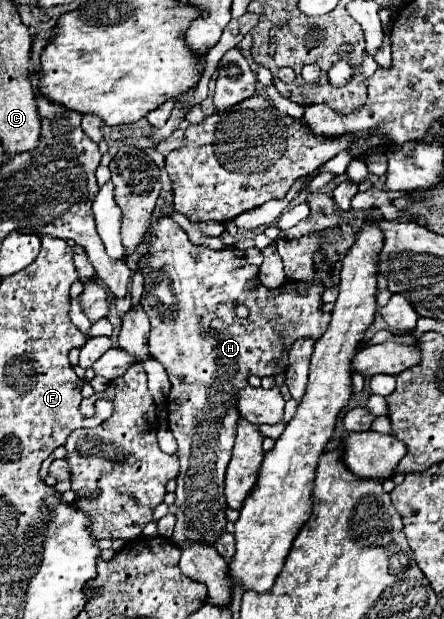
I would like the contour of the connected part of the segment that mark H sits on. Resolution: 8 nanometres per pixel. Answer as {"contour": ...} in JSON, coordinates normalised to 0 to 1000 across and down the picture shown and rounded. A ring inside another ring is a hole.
{"contour":[[[378,333],[360,336],[360,349],[342,359],[329,397],[333,407],[311,420],[311,436],[324,446],[320,498],[338,514],[338,572],[378,601],[387,617],[374,659],[378,659],[378,691],[396,708],[405,743],[405,769],[396,788],[396,853],[387,876],[410,879],[414,872],[482,879],[482,869],[509,850],[509,805],[505,805],[505,763],[518,746],[518,727],[527,721],[527,695],[541,675],[532,637],[559,620],[559,607],[622,607],[649,595],[649,565],[671,546],[716,549],[739,520],[743,507],[725,504],[725,456],[712,449],[689,456],[689,475],[671,472],[671,452],[644,452],[631,465],[608,468],[581,459],[581,430],[563,426],[554,414],[541,414],[532,397],[477,404],[428,391],[414,368],[405,368],[383,349]],[[577,452],[572,465],[559,465]],[[550,491],[563,507],[541,517],[532,511],[532,494]]]}

